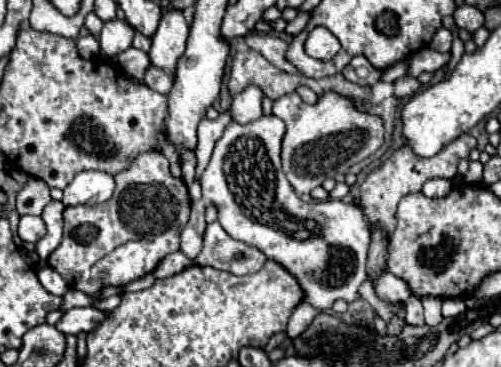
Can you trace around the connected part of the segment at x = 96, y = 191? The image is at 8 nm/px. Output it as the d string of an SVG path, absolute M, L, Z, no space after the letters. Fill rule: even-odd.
M78 172L74 180L64 188L64 206L94 206L106 202L114 192L114 178L106 172Z

